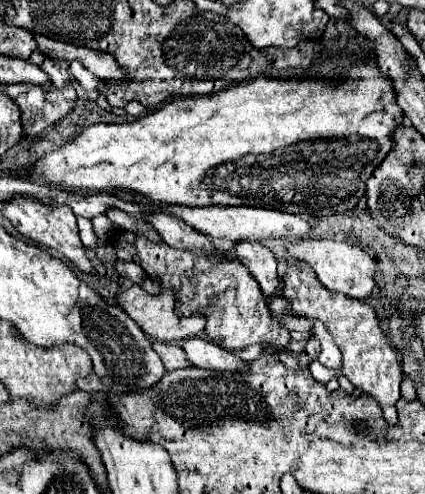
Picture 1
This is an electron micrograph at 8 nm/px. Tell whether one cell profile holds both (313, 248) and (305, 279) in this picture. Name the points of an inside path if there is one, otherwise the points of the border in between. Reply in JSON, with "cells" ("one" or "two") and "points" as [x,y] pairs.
{"cells":"two","points":[[294,262],[307,263],[314,270],[318,281],[328,291],[347,295],[352,299],[368,301]]}

